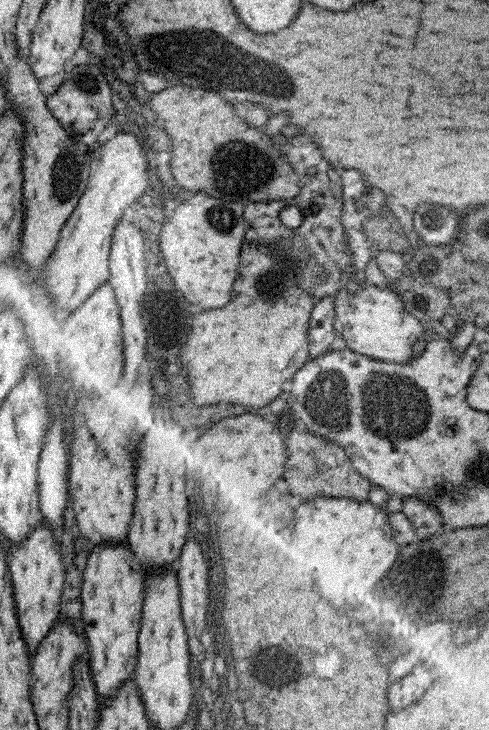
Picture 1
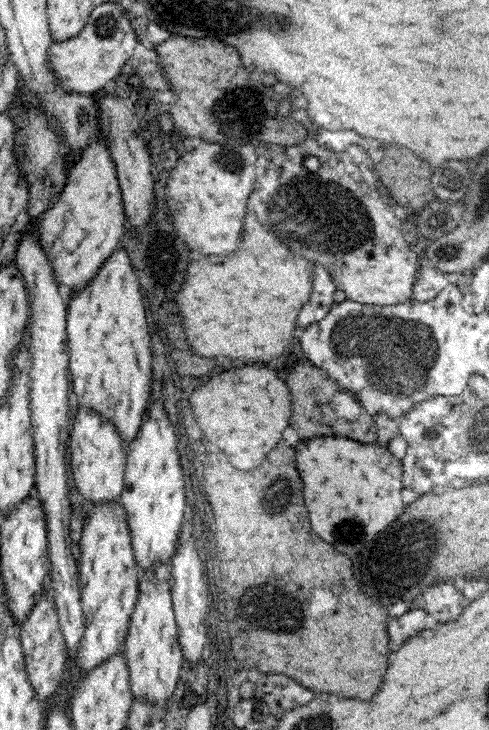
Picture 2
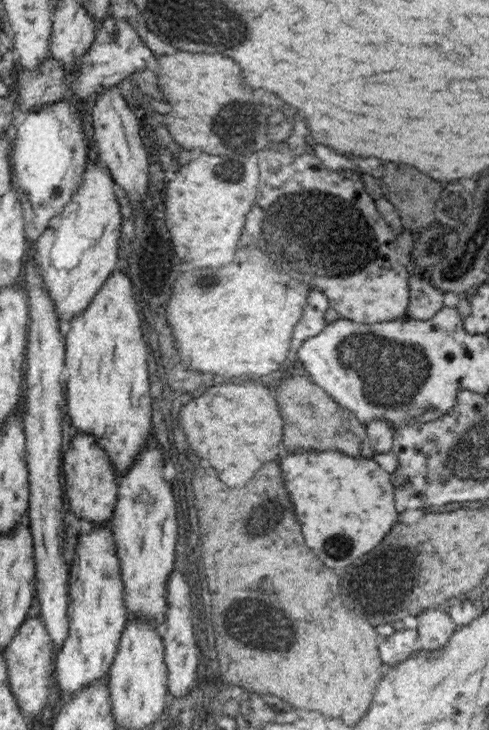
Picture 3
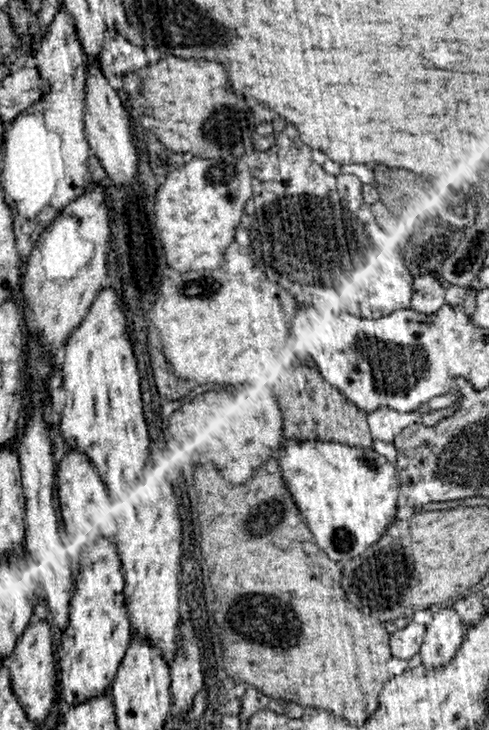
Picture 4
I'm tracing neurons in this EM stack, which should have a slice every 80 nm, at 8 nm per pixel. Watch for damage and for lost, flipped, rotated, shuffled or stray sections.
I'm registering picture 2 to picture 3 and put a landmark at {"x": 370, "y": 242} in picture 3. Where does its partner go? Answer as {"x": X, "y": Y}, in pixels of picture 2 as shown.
{"x": 369, "y": 223}

